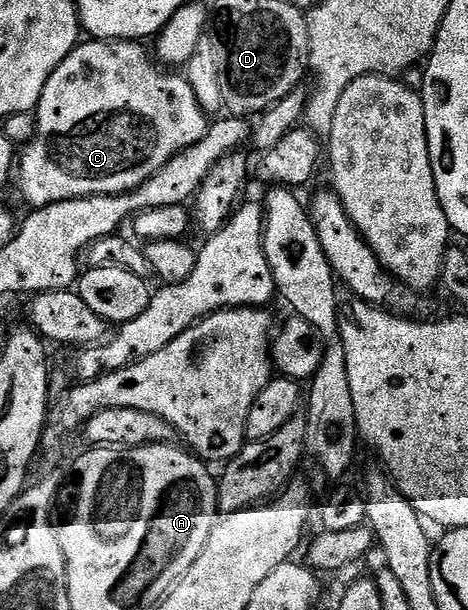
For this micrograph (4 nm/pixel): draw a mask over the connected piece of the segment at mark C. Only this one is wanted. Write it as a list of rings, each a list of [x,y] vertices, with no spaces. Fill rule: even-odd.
[[[86,39],[66,56],[64,63],[60,63],[60,67],[56,67],[56,71],[52,71],[52,75],[38,100],[38,108],[36,110],[38,125],[35,128],[35,135],[31,138],[29,144],[21,150],[20,160],[16,165],[18,180],[20,179],[18,189],[22,192],[23,199],[30,204],[30,207],[41,207],[67,201],[68,199],[80,199],[81,197],[130,193],[136,187],[143,185],[152,175],[156,175],[160,171],[160,167],[167,165],[177,153],[192,147],[196,143],[200,143],[200,139],[204,139],[208,128],[208,115],[200,107],[200,103],[196,103],[196,93],[192,91],[192,87],[187,83],[185,76],[181,72],[171,71],[169,68],[156,63],[151,54],[150,58],[146,54],[146,47],[145,44],[137,41],[96,41]]]

